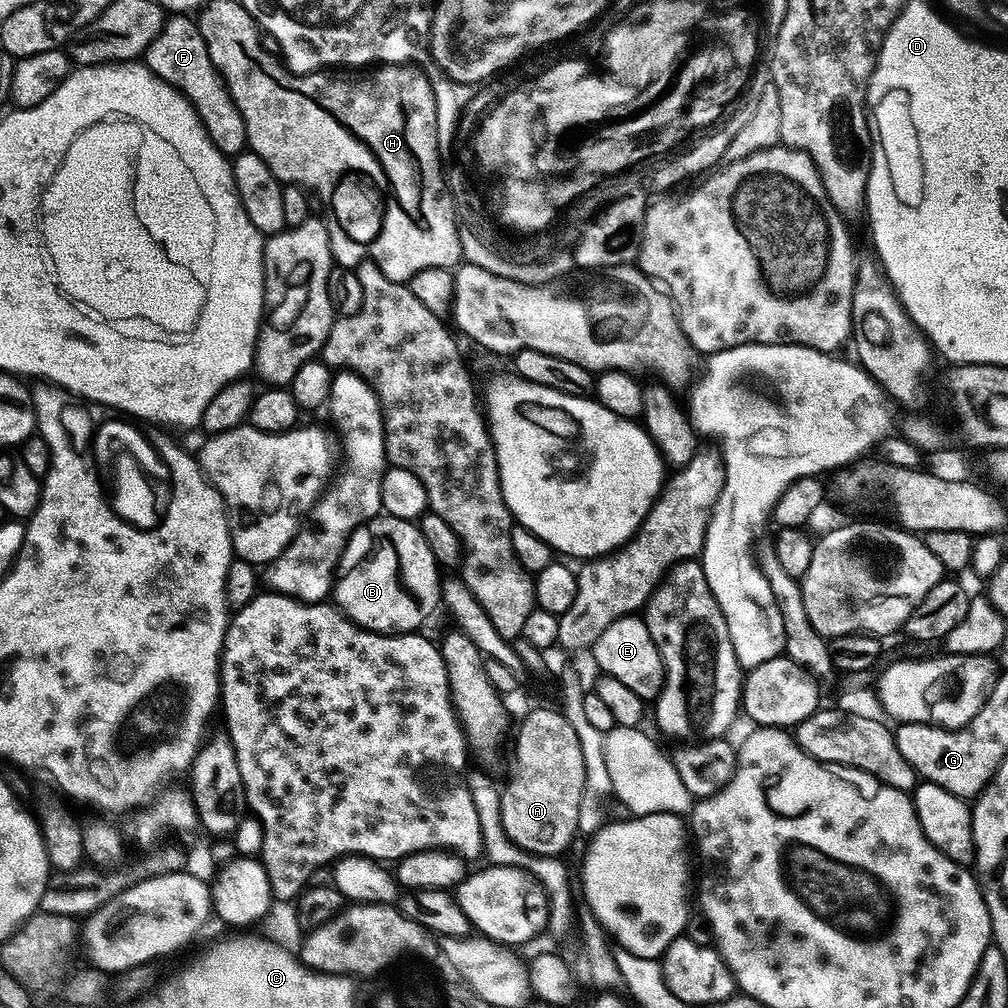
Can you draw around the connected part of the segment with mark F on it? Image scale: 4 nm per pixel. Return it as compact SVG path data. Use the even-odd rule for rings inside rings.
M169 15L165 19L158 38L154 38L154 42L150 42L150 46L144 51L142 60L154 75L161 76L168 84L173 84L192 103L194 110L199 114L200 120L204 124L210 142L214 142L214 146L218 146L218 150L223 156L235 158L248 148L246 122L242 122L242 114L238 110L227 84L221 78L220 71L214 66L214 62L210 58L210 50L206 50L206 42L200 33L200 25L191 15Z

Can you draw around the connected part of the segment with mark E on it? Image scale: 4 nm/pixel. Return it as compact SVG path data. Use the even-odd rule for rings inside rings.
M639 615L623 616L606 626L591 650L601 673L618 678L618 682L630 686L630 690L634 690L634 694L641 696L645 702L655 701L660 695L664 683L664 662L650 638L647 624Z

